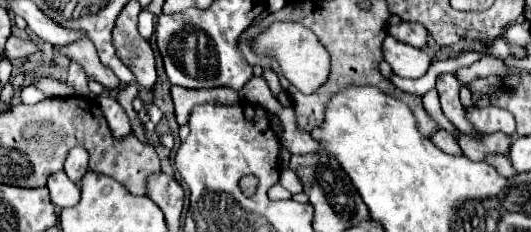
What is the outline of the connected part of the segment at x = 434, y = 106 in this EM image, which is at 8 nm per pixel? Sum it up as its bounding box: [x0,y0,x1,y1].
[422,89,458,140]

